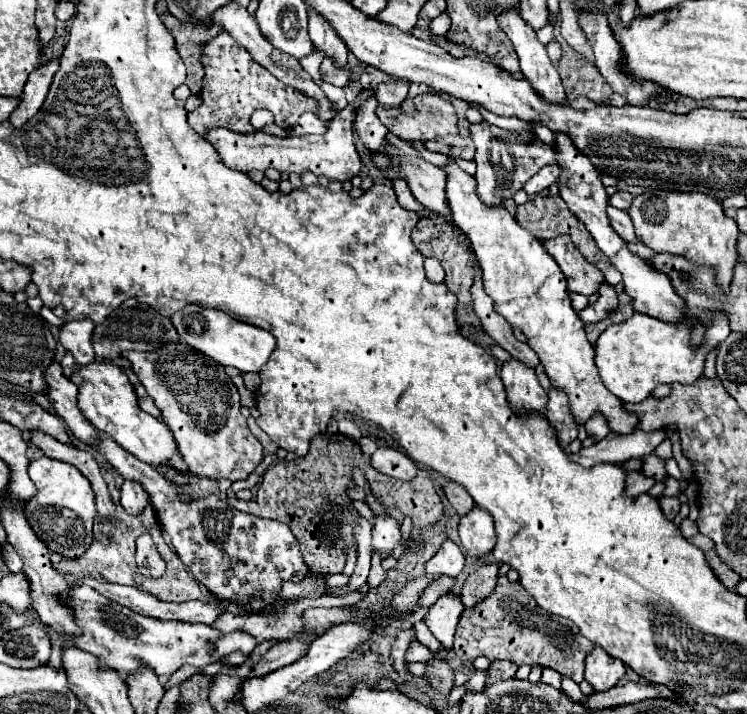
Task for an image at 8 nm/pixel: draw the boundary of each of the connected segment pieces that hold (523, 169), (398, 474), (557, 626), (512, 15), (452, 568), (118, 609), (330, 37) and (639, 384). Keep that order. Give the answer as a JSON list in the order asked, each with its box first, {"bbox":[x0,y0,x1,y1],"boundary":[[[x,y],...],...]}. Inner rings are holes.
[{"bbox":[470,120,556,206],"boundary":[[[482,120],[480,124],[470,124],[470,136],[476,144],[476,190],[480,200],[488,202],[490,206],[500,206],[504,198],[512,198],[514,192],[518,192],[542,166],[554,164],[556,150],[544,144],[532,130],[512,132]]]},{"bbox":[370,448,418,480],"boundary":[[[378,448],[372,454],[370,464],[374,470],[380,470],[382,474],[388,474],[398,480],[412,480],[418,472],[416,464],[406,454],[394,448]]]},{"bbox":[452,576,594,684],"boundary":[[[500,576],[496,592],[484,598],[480,606],[472,606],[472,610],[462,612],[452,648],[460,660],[472,660],[482,654],[490,662],[510,660],[518,666],[540,664],[580,684],[584,680],[584,660],[588,652],[592,652],[594,644],[576,630],[574,622],[540,610],[534,598],[518,582],[510,582],[506,576]]]},{"bbox":[498,10,568,104],"boundary":[[[510,10],[498,16],[498,24],[500,28],[506,32],[506,36],[510,38],[514,52],[518,54],[518,62],[520,62],[520,70],[524,74],[524,78],[528,78],[528,82],[532,82],[532,88],[546,100],[552,104],[568,104],[566,102],[566,94],[560,82],[560,74],[556,70],[556,66],[552,64],[552,60],[546,54],[546,46],[542,46],[536,38],[536,32],[522,20],[522,16],[518,14],[518,10]]]},{"bbox":[426,540,464,578],"boundary":[[[446,540],[440,546],[440,550],[426,562],[426,572],[430,572],[430,574],[446,574],[446,576],[452,576],[452,578],[458,576],[462,572],[462,568],[464,568],[464,554],[450,540]]]},{"bbox":[68,586,256,676],"boundary":[[[72,586],[68,604],[76,610],[74,620],[82,628],[82,636],[74,636],[76,646],[104,660],[106,666],[118,670],[122,676],[130,676],[138,668],[152,668],[158,676],[172,676],[184,664],[202,668],[224,660],[234,650],[250,654],[256,648],[256,640],[250,634],[234,632],[224,636],[206,624],[168,622],[140,616],[116,602],[110,602],[88,586]]]},{"bbox":[308,10,348,68],"boundary":[[[308,10],[308,18],[310,18],[308,32],[310,32],[310,40],[314,48],[322,52],[326,58],[332,58],[336,68],[344,68],[348,58],[348,50],[344,42],[336,38],[332,26],[328,26],[328,22],[324,22],[324,18],[320,18],[320,14],[316,14],[314,10]]]},{"bbox":[594,312,730,402],"boundary":[[[634,312],[634,316],[624,322],[610,324],[594,344],[594,364],[604,378],[604,386],[624,402],[642,402],[660,384],[692,384],[702,376],[708,352],[730,334],[728,318],[724,318],[724,314],[712,312],[710,318],[712,326],[706,328],[704,344],[694,352],[690,346],[688,326],[672,326],[640,312]]]}]

